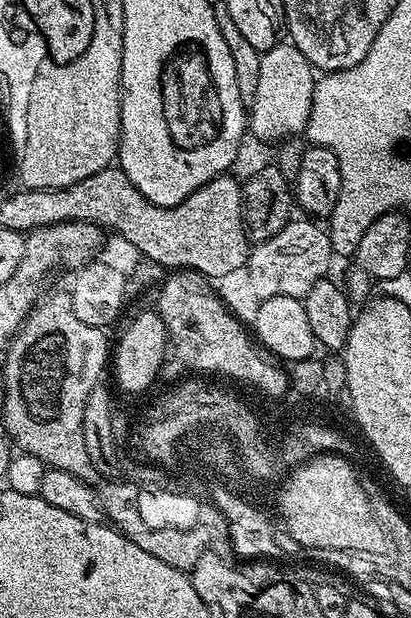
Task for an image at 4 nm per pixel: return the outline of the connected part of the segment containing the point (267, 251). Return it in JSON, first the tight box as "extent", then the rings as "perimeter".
{"extent":[245,220,333,300],"perimeter":[[[292,220],[285,228],[281,228],[281,232],[277,232],[277,236],[254,243],[247,256],[245,275],[247,274],[247,286],[255,300],[273,296],[293,296],[301,300],[309,288],[317,284],[317,280],[328,277],[327,269],[333,253],[330,233],[324,227],[322,230],[318,221],[303,221],[307,222]]]}

